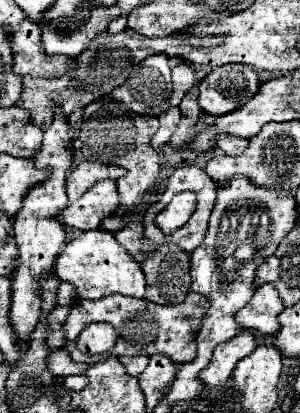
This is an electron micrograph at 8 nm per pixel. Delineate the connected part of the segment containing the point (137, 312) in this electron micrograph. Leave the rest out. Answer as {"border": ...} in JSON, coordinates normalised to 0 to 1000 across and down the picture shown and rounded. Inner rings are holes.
{"border":[[[630,705],[623,724],[603,738],[577,738],[577,743],[537,743],[517,734],[497,734],[483,724],[450,724],[450,719],[417,719],[417,714],[357,714],[337,719],[323,729],[257,729],[237,743],[237,758],[217,777],[217,806],[223,806],[223,835],[210,840],[217,850],[230,850],[237,869],[257,879],[277,879],[277,860],[270,850],[243,850],[243,835],[263,821],[263,806],[297,787],[297,782],[323,782],[337,772],[377,772],[377,797],[390,801],[390,831],[377,840],[377,860],[403,864],[403,860],[517,860],[517,855],[543,855],[563,860],[577,874],[590,879],[630,879],[650,869],[657,855],[657,797],[670,792],[670,772],[690,758],[697,729],[650,709]],[[643,748],[663,748],[663,777],[657,763],[643,758]]]}

